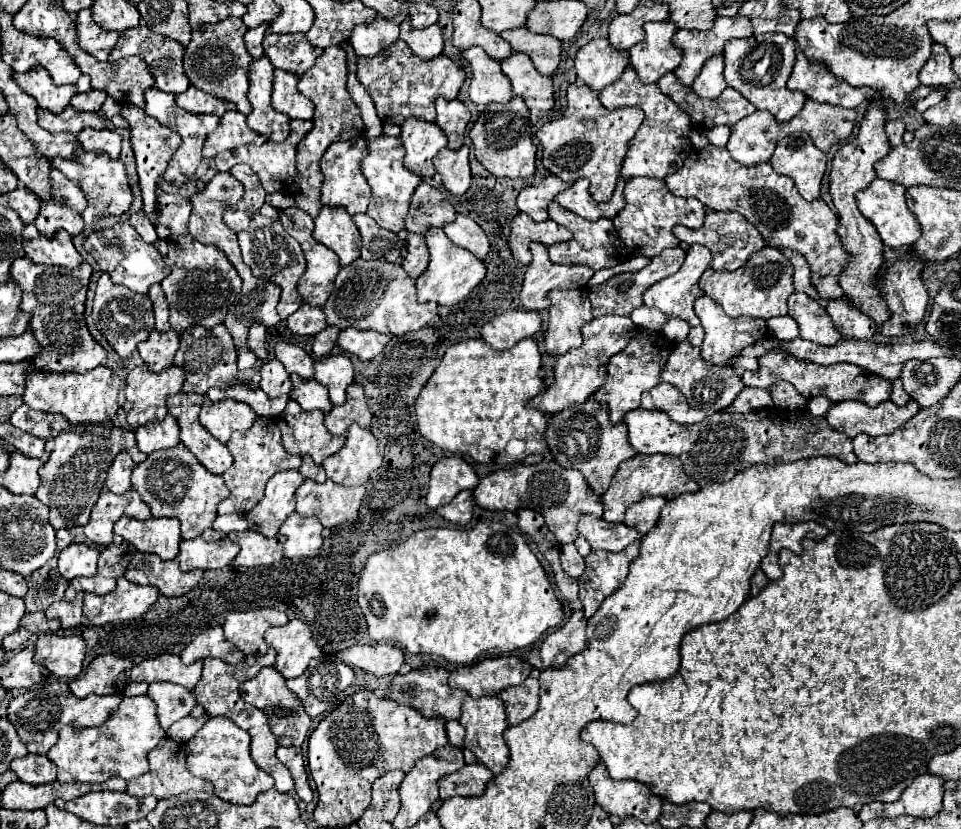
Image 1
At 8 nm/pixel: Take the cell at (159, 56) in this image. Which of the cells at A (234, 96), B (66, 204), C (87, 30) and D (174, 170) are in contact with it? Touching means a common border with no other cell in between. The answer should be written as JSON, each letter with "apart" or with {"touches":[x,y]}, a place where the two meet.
{"A":{"touches":[183,67]},"B":"apart","C":{"touches":[113,46]},"D":{"touches":[164,91]}}

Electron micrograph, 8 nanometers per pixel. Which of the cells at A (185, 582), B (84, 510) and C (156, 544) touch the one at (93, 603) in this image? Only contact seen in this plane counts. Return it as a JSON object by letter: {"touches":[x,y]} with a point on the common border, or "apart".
{"A":{"touches":[142,584]},"B":"apart","C":"apart"}

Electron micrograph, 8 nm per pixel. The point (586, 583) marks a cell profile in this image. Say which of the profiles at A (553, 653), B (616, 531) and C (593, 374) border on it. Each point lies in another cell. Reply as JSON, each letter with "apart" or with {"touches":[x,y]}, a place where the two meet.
{"A":{"touches":[583,616]},"B":{"touches":[614,551]},"C":"apart"}

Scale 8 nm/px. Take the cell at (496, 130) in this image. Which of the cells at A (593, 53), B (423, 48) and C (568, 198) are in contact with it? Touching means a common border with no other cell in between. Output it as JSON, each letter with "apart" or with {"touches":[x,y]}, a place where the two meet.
{"A":"apart","B":"apart","C":"apart"}

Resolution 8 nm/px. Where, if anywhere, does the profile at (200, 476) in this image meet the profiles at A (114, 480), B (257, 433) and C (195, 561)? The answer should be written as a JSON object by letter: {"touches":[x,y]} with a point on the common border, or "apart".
{"A":{"touches":[130,477]},"B":{"touches":[226,497]},"C":{"touches":[198,535]}}

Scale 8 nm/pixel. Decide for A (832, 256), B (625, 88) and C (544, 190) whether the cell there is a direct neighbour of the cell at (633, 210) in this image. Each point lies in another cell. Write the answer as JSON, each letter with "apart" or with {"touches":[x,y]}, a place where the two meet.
{"A":{"touches":[684,197]},"B":{"touches":[645,176]},"C":"apart"}

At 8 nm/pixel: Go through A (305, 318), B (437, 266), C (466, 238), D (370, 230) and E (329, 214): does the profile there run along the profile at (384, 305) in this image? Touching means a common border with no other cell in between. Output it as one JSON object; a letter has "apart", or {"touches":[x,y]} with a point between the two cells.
{"A":{"touches":[324,315]},"B":{"touches":[420,301]},"C":"apart","D":{"touches":[379,259]},"E":{"touches":[351,262]}}

